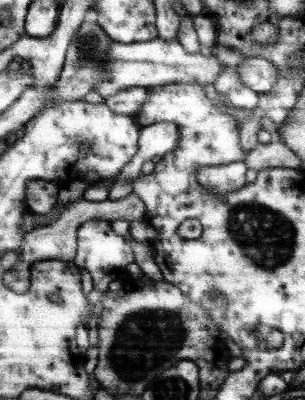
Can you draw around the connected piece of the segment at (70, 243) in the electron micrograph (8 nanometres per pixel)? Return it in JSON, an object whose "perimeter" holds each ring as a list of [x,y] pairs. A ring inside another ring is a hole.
{"perimeter":[[[128,194],[122,199],[116,201],[104,200],[99,202],[89,202],[79,198],[73,202],[64,204],[54,221],[50,225],[45,225],[34,229],[34,231],[23,234],[22,245],[16,249],[16,257],[20,255],[24,263],[30,261],[44,260],[60,260],[71,262],[75,256],[78,241],[78,230],[80,225],[85,221],[102,219],[108,222],[116,221],[116,219],[124,219],[124,221],[142,221],[144,217],[145,207],[142,200],[138,199],[134,194]]]}

